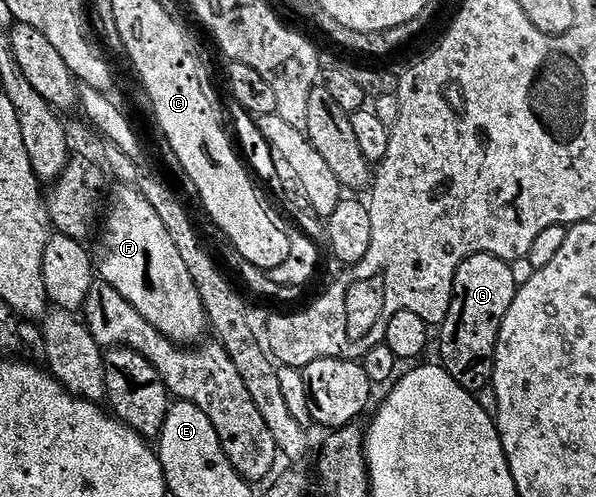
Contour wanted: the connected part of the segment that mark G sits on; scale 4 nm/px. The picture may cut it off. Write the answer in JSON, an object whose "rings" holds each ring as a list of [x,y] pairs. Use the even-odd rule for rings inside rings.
{"rings":[[[476,253],[463,261],[453,277],[453,297],[445,321],[439,326],[439,364],[454,380],[464,381],[464,376],[480,360],[488,361],[492,357],[501,323],[507,310],[511,310],[511,302],[519,287],[519,279],[513,273],[513,268],[512,263],[495,258],[491,253]]]}

